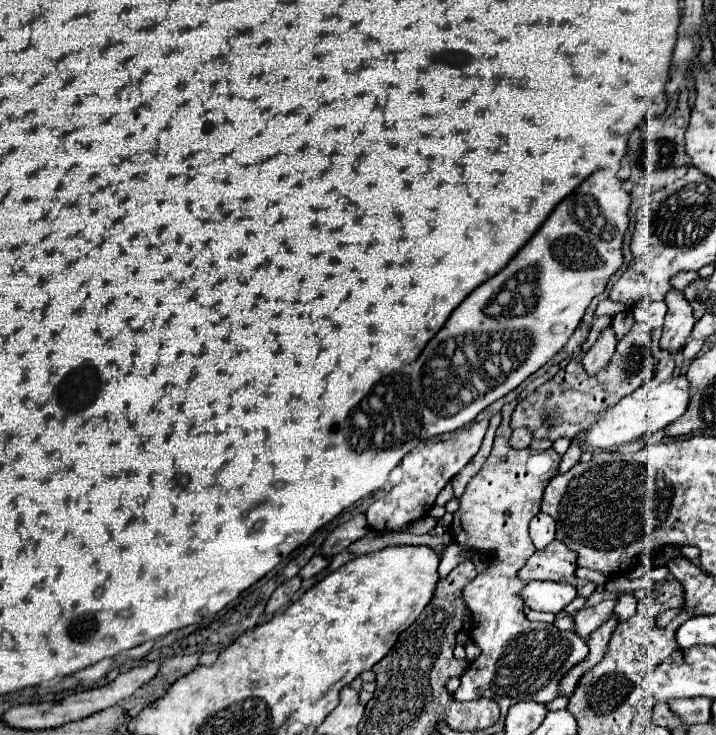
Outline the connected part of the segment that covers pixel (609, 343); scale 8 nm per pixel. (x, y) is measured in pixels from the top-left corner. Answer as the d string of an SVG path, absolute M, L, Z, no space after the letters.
M607 328L607 330L599 336L597 344L583 354L581 364L583 364L583 368L587 370L589 376L599 374L599 372L609 364L611 356L615 354L615 344L617 344L617 340L615 340L615 336L613 336L613 330Z

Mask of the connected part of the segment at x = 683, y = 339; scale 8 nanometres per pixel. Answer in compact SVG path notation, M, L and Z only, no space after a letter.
M673 290L671 296L667 296L665 304L669 306L665 324L663 324L663 336L659 340L659 346L663 352L677 354L689 340L691 330L695 326L691 306L687 304L683 292Z

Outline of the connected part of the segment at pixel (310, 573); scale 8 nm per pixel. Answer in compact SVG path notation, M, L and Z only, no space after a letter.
M315 554L303 568L301 568L301 572L299 572L299 576L301 576L301 580L309 580L309 578L313 578L313 576L317 576L321 570L325 570L327 568L327 560L323 558L323 556L319 556L319 554Z

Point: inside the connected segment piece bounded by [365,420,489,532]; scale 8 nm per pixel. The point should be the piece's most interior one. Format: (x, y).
(432, 463)

